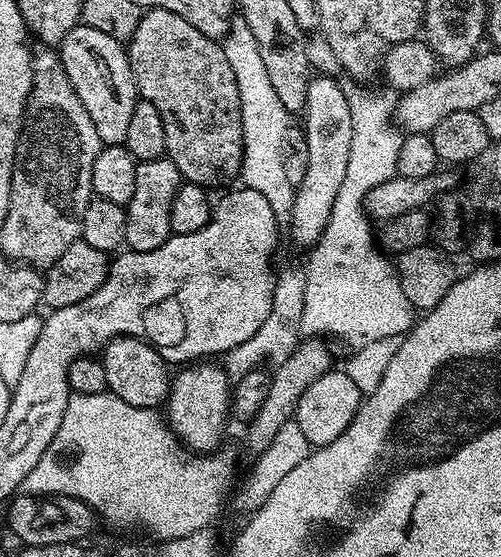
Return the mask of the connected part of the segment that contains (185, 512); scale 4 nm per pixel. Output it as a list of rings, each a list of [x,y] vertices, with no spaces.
[[[105,392],[86,396],[85,394],[69,393],[66,413],[62,415],[62,424],[58,424],[58,432],[54,432],[54,440],[50,440],[50,448],[42,452],[42,460],[38,460],[36,467],[26,476],[23,489],[29,494],[57,494],[58,496],[70,496],[74,500],[82,500],[101,519],[108,522],[117,522],[120,526],[148,526],[152,534],[157,534],[157,539],[181,538],[188,536],[190,532],[209,529],[212,521],[220,514],[224,506],[224,497],[232,486],[232,458],[225,452],[193,452],[180,441],[172,432],[165,415],[156,408],[138,408],[134,404],[126,404],[118,395]]]

